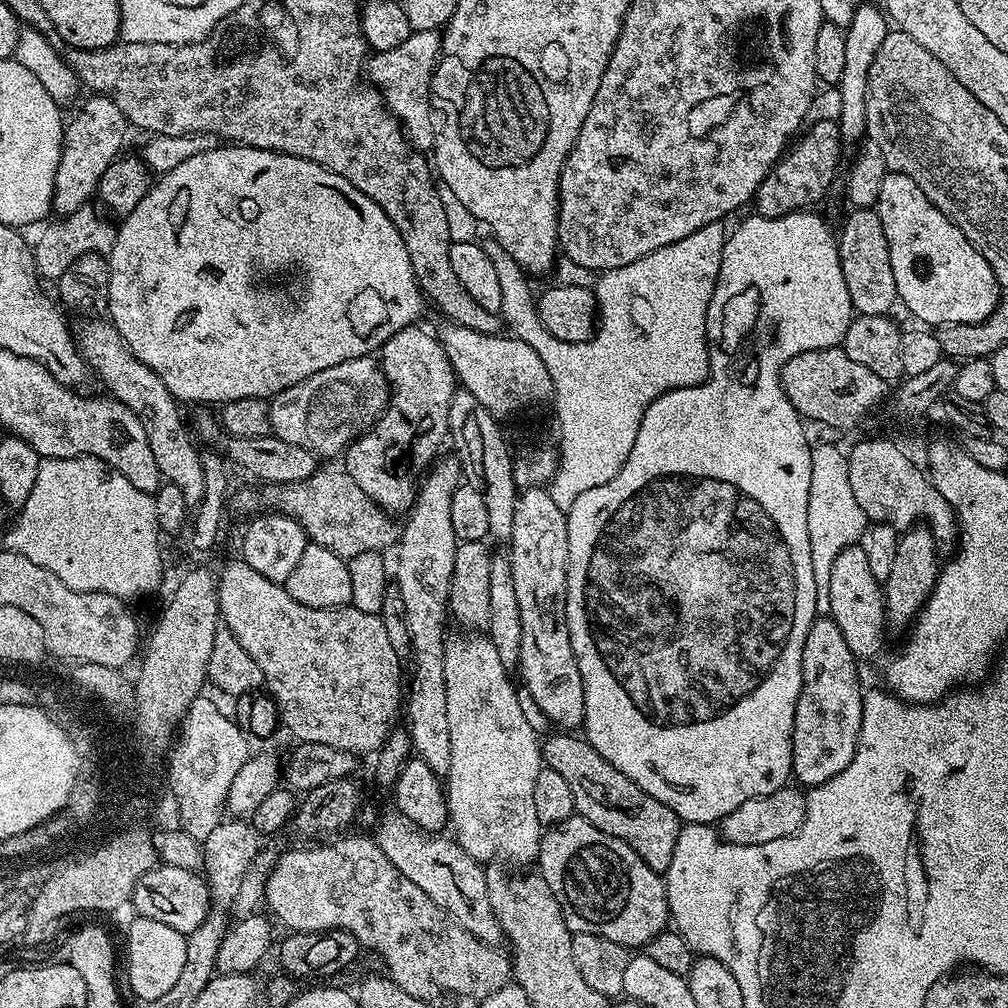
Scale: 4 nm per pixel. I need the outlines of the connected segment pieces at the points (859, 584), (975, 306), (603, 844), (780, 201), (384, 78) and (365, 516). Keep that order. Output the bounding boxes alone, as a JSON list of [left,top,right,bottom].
[[826,543,886,658],[874,171,1002,325],[538,814,670,950],[754,120,842,218],[366,31,442,154],[263,470,401,558]]

